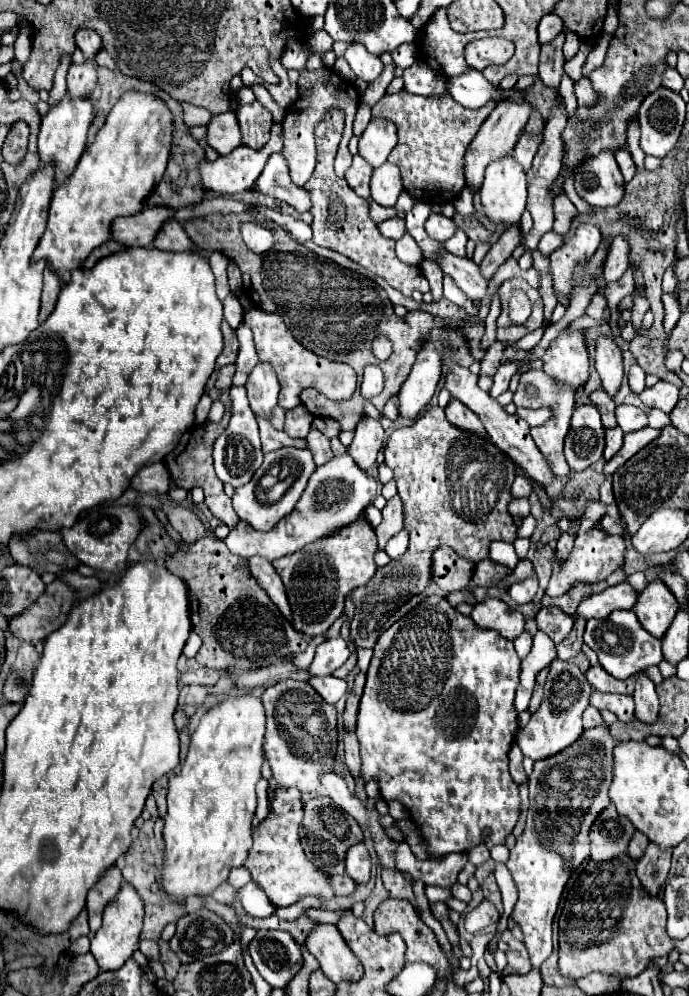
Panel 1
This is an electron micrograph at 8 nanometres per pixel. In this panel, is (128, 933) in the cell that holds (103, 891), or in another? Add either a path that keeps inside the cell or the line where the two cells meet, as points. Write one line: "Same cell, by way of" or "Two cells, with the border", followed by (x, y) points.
Two cells, with the border (91, 936), (101, 928), (103, 913), (107, 907), (110, 907), (110, 904), (117, 900), (123, 883)

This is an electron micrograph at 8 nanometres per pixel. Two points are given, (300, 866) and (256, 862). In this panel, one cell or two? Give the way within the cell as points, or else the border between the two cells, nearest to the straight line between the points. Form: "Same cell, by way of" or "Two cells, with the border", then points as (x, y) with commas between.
Same cell, by way of (278, 855)

